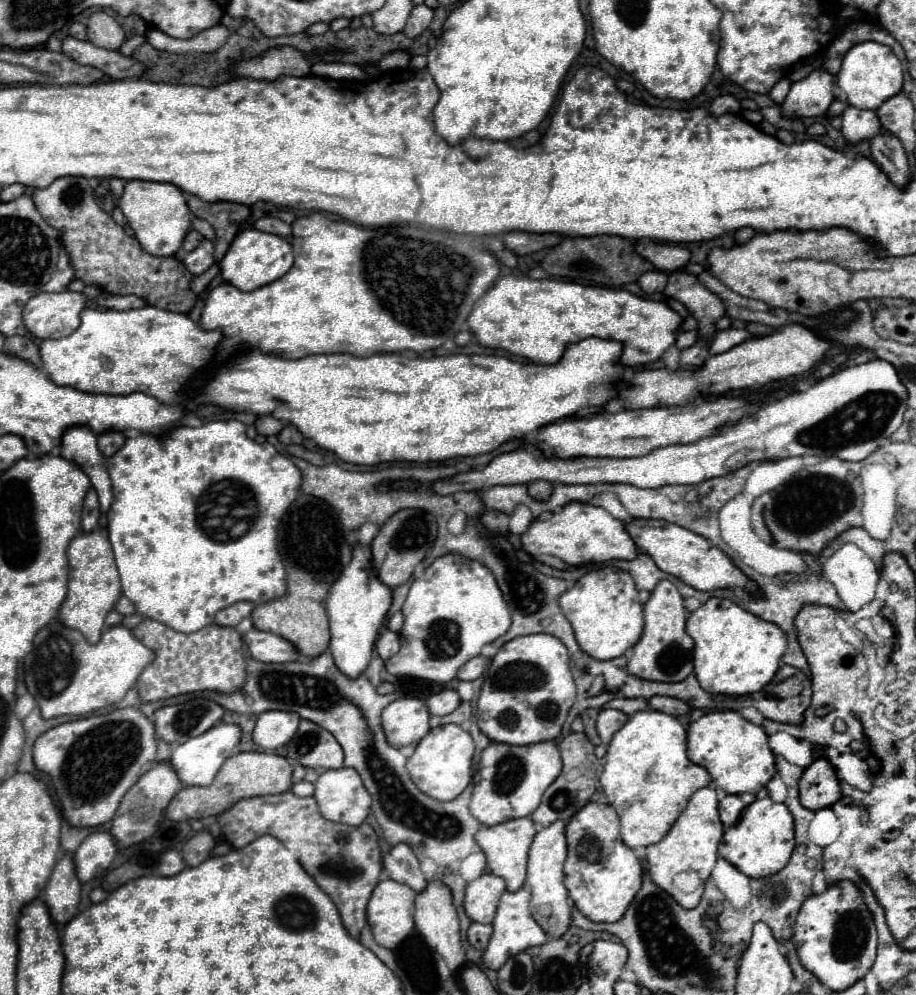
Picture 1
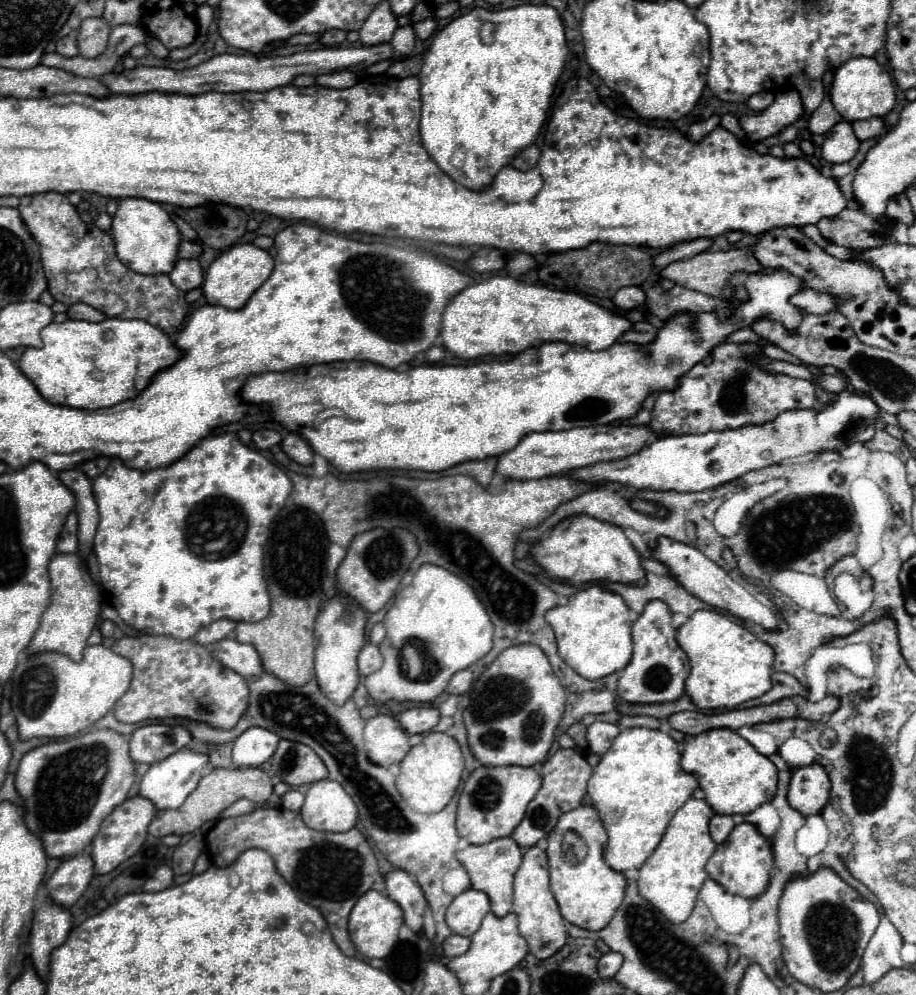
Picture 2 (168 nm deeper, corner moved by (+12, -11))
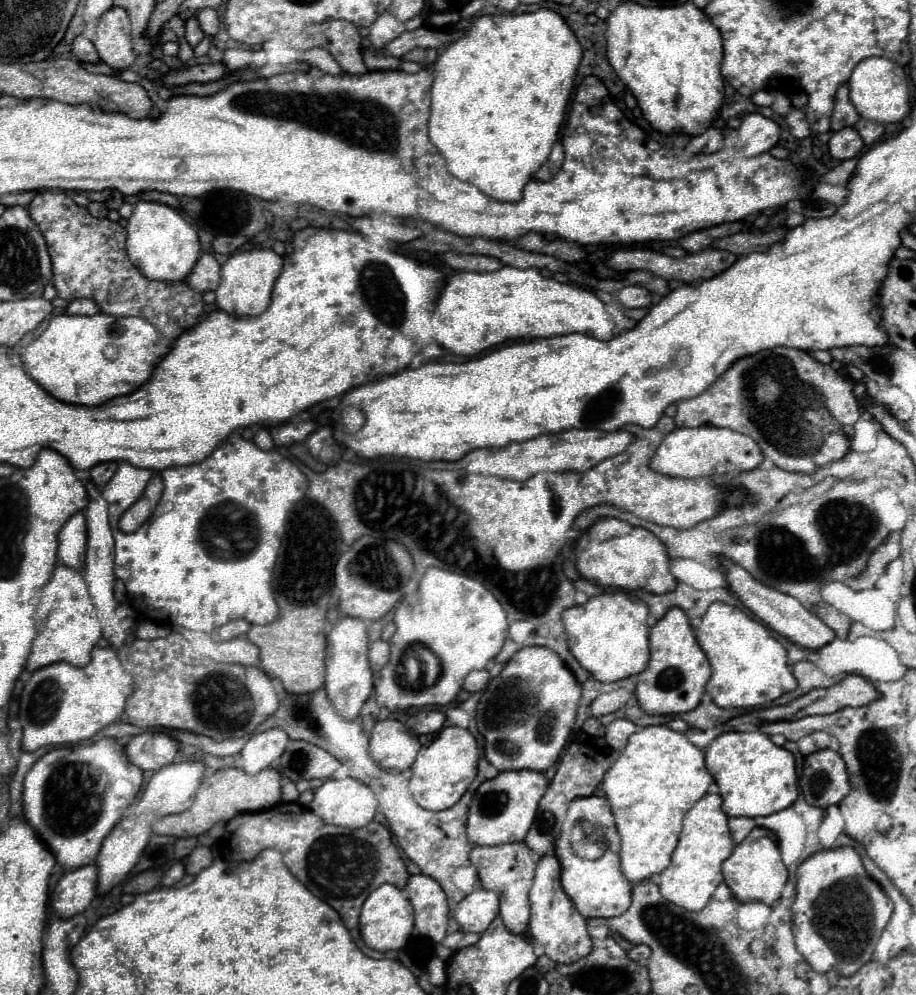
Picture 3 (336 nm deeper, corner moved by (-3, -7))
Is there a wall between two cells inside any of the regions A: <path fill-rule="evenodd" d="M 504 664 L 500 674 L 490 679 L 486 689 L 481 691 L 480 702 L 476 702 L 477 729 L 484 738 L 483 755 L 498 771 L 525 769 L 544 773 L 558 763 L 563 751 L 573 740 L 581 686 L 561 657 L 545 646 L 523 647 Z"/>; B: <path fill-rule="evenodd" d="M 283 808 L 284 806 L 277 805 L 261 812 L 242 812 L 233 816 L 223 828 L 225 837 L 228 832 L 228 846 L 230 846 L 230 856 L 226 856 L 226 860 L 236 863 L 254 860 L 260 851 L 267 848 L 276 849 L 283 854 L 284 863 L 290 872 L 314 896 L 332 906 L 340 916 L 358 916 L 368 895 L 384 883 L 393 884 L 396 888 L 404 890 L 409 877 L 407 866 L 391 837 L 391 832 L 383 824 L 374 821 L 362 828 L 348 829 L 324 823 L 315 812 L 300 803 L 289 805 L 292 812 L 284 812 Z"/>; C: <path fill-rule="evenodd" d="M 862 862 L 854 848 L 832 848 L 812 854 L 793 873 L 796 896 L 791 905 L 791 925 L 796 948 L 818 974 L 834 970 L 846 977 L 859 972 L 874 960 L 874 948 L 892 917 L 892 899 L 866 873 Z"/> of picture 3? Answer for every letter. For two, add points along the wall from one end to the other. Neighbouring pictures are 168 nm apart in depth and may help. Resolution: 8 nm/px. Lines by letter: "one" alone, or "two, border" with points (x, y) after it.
A: one
B: one
C: one

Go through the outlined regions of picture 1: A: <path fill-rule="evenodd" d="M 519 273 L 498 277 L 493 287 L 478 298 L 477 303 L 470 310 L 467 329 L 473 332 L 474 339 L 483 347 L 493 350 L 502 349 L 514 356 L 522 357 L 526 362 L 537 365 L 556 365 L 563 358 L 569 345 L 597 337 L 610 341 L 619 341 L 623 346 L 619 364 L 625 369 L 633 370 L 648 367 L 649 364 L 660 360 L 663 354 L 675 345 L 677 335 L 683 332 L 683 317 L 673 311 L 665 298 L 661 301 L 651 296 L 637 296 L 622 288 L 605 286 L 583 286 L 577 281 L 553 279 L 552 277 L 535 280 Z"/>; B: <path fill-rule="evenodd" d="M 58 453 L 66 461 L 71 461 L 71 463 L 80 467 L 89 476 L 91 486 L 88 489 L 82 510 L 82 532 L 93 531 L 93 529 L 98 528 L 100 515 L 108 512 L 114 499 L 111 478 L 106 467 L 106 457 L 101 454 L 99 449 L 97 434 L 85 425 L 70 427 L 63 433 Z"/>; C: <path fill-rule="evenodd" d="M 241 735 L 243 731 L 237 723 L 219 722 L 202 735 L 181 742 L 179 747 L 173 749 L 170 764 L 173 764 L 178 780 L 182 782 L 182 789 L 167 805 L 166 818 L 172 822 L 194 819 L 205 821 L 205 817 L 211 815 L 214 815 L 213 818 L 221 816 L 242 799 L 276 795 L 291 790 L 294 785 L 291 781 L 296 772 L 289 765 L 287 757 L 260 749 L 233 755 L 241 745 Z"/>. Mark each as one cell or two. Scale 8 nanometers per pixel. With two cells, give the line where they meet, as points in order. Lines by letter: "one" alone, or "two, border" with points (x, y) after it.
A: one
B: two, border (91, 486), (96, 491), (99, 508), (102, 512)
C: two, border (232, 756), (218, 769), (210, 784), (182, 786)

